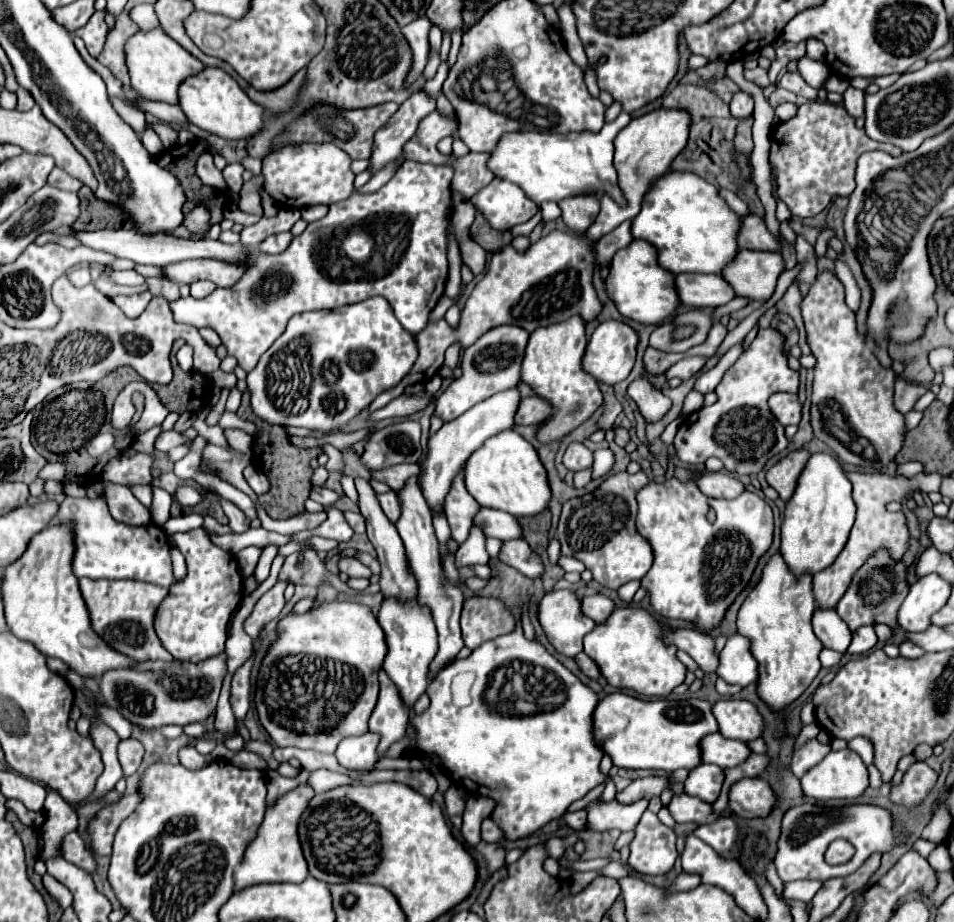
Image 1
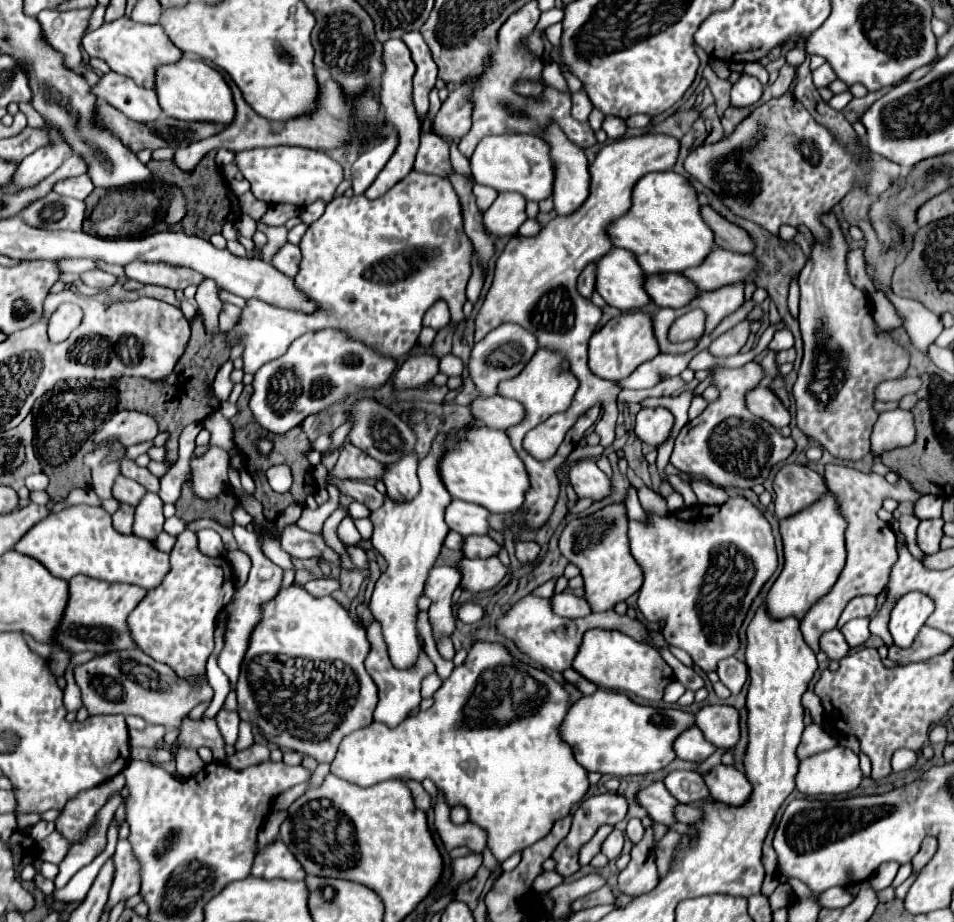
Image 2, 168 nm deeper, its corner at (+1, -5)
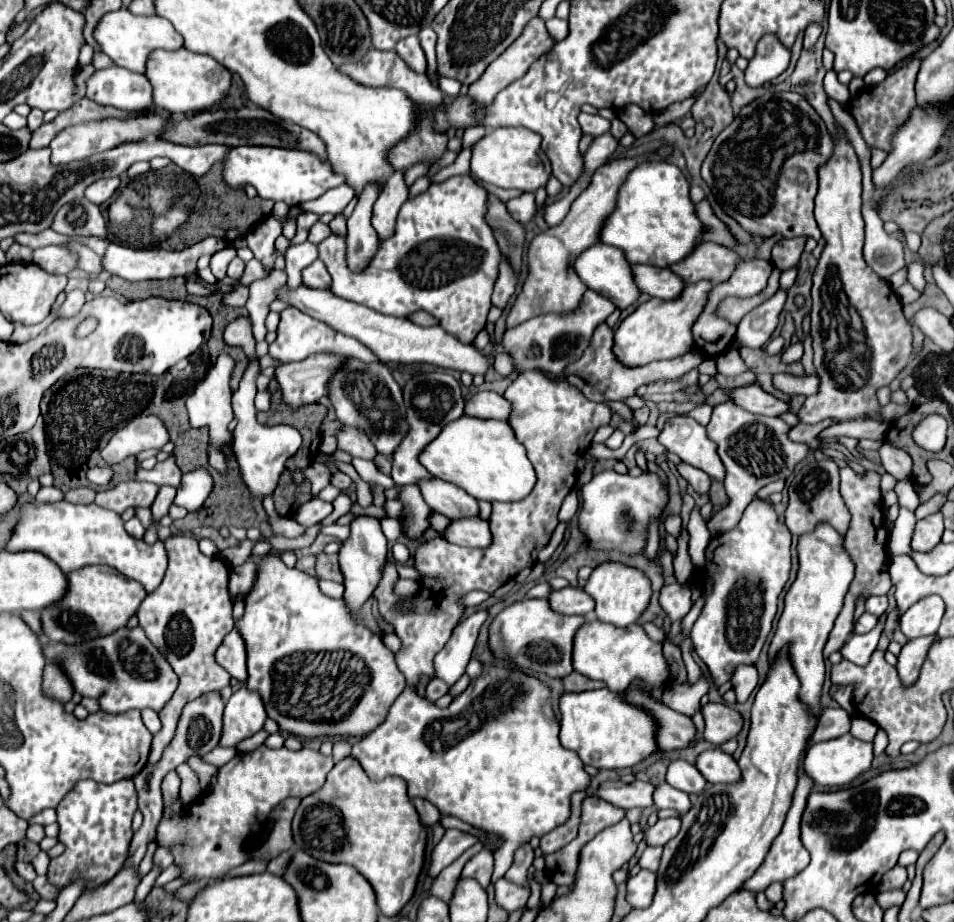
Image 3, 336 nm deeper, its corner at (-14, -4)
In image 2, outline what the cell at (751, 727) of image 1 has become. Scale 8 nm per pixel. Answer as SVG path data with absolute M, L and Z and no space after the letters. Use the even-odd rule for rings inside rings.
M703 706L697 714L697 726L717 748L733 748L741 738L741 716L735 706Z

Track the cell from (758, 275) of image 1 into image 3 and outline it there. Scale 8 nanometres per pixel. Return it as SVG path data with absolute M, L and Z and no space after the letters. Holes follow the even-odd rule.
M700 241L688 257L684 257L680 263L672 265L670 269L672 269L672 273L676 271L676 275L686 285L702 281L702 279L720 283L732 275L738 261L740 261L740 257L732 249L718 245L718 243Z

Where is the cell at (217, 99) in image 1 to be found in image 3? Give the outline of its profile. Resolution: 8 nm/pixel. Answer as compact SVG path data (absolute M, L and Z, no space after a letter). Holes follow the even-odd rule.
M180 47L176 51L154 49L148 55L144 75L152 85L154 105L164 111L170 111L170 113L188 113L188 111L210 109L216 103L220 103L222 95L226 91L230 91L230 87L232 87L232 75L228 69L224 69L216 59L212 59L208 55L192 53L184 47Z

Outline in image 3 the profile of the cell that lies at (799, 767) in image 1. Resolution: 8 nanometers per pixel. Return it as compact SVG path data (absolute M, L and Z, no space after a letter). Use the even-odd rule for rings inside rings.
M842 707L826 709L818 721L818 727L814 731L814 743L820 743L824 739L834 739L836 735L844 735L850 731L850 713Z

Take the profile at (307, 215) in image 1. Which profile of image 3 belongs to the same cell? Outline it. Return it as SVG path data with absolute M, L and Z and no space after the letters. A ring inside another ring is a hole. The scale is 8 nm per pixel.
M340 185L336 189L328 189L320 199L312 199L308 203L302 203L298 205L298 209L304 209L304 211L312 211L316 215L324 215L324 213L332 213L332 215L338 215L344 211L344 207L352 201L354 197L354 191L348 187L348 185Z

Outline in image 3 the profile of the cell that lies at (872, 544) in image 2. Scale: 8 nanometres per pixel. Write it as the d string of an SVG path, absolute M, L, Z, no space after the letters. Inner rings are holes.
M844 467L844 469L840 469L840 495L842 495L848 511L852 513L850 529L844 537L844 549L848 551L848 555L854 563L854 579L852 579L850 589L846 593L842 613L838 615L836 625L830 633L830 639L824 647L824 657L826 659L834 651L840 651L842 645L850 639L850 635L854 631L854 621L852 619L854 619L854 603L856 603L858 595L862 595L862 593L886 595L892 587L892 583L888 579L888 553L886 553L888 529L884 525L884 511L882 511L882 497L880 497L880 475L874 473L874 471L868 471L864 477L860 477L850 467Z

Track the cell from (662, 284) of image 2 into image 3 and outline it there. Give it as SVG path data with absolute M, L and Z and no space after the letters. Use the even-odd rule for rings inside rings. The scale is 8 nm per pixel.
M632 265L632 275L634 275L634 283L640 289L640 293L646 293L650 297L674 299L684 289L682 279L674 275L670 269Z

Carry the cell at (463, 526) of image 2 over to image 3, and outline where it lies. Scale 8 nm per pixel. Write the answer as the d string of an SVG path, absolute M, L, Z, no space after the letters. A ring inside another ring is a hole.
M422 479L418 481L420 493L430 509L446 515L448 519L458 519L460 515L478 515L478 503L466 491L460 491L454 483L442 479Z

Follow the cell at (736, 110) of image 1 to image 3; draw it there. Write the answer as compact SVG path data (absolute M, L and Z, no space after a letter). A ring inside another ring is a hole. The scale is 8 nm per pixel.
M764 35L756 45L756 55L746 69L746 83L750 87L762 87L772 77L782 75L788 69L790 51L780 43L776 35Z

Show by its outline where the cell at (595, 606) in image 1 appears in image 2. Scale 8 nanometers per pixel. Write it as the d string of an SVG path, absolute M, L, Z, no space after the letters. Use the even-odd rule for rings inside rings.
M571 592L555 594L551 600L553 600L553 610L559 616L565 616L565 618L581 618L581 616L589 616L591 614L591 608L585 602L585 598L579 598L579 596L571 594Z

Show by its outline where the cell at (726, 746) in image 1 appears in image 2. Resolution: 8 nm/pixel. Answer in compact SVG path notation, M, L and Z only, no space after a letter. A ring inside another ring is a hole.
M693 726L689 728L689 732L683 732L683 736L675 740L675 752L681 760L705 762L715 752L715 746L705 740L703 732L697 726Z

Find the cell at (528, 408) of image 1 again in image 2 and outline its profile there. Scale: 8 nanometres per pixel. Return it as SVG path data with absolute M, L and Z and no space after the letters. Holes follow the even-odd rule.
M503 396L477 398L471 402L471 412L473 418L497 430L507 430L525 420L525 408L517 400L503 398Z

